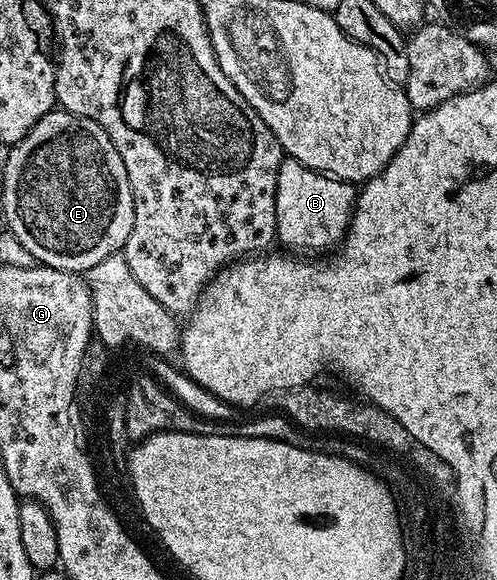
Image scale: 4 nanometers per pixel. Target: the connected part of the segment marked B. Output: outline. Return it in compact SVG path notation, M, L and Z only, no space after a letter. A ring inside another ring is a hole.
M283 157L280 172L276 174L277 241L291 246L286 248L294 252L329 251L337 247L345 239L350 217L354 215L355 197L355 183L336 178L333 174L322 174L300 164L295 158Z

